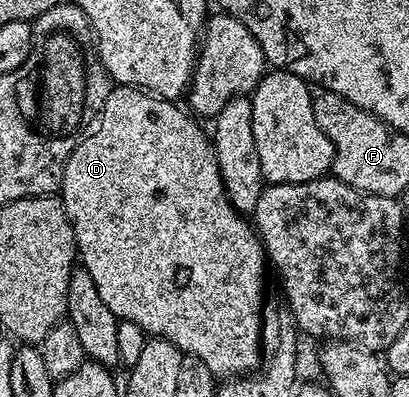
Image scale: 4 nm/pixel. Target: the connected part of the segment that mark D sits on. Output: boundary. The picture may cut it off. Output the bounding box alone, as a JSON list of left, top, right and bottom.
[62,87,266,378]

